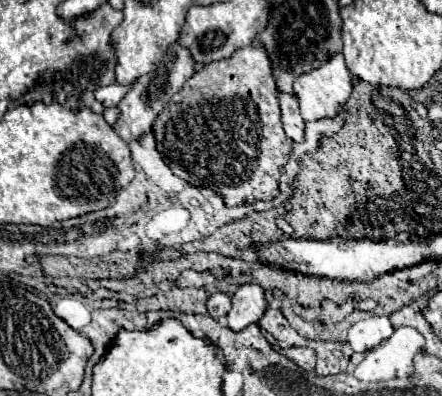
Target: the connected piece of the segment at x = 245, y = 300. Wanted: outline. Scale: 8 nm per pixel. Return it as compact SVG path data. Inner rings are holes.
M242 285L232 295L232 309L226 315L228 327L240 331L252 323L258 323L268 309L264 289L260 285Z

